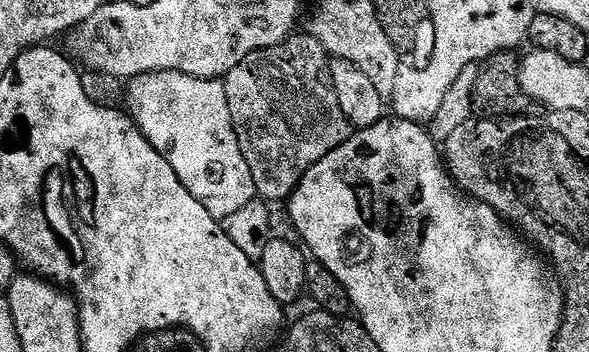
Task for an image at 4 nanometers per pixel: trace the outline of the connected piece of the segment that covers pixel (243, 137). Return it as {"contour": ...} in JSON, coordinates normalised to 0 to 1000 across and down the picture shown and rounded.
{"contour":[[[508,88],[492,99],[482,122],[433,142],[416,159],[414,182],[419,185],[441,168],[457,168],[457,202],[413,196],[409,224],[392,224],[389,210],[379,219],[385,244],[387,295],[399,384],[402,384],[409,435],[426,480],[438,563],[479,574],[489,568],[521,480],[531,474],[576,412],[587,409],[603,378],[603,364],[589,341],[589,327],[576,298],[576,276],[567,253],[560,199],[562,165],[553,131],[540,108],[520,88]]]}

